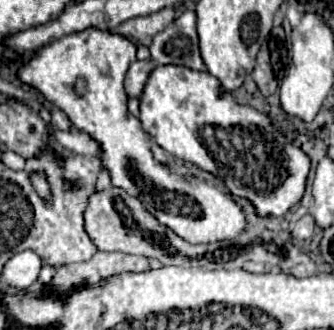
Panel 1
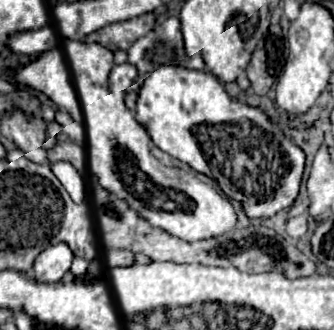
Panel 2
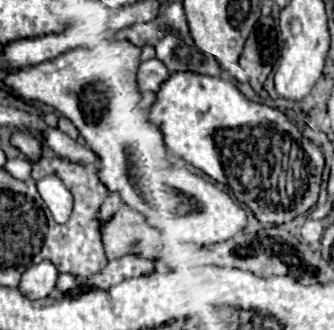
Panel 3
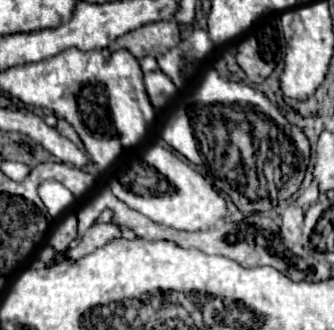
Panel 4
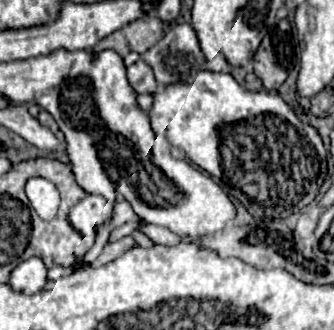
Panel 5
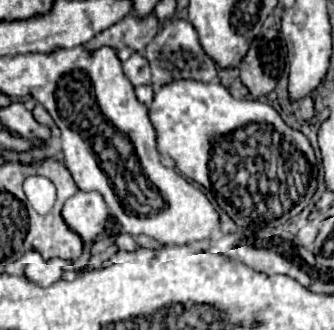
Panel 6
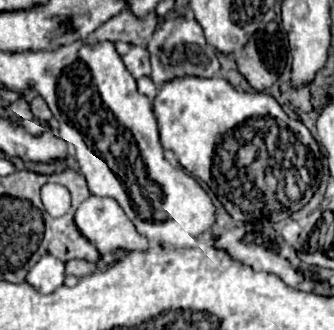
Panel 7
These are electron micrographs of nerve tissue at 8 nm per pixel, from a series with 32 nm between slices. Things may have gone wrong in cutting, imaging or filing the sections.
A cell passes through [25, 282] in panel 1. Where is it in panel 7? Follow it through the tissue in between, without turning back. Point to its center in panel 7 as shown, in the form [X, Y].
[47, 276]

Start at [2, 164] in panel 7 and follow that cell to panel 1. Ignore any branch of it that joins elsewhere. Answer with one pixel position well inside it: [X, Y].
[11, 160]

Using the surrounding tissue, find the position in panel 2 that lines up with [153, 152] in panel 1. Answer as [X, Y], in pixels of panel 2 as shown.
[148, 150]

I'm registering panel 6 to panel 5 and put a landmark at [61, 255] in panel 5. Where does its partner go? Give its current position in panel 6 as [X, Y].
[57, 249]

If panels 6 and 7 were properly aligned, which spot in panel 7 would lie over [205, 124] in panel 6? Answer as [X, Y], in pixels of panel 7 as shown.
[206, 118]

